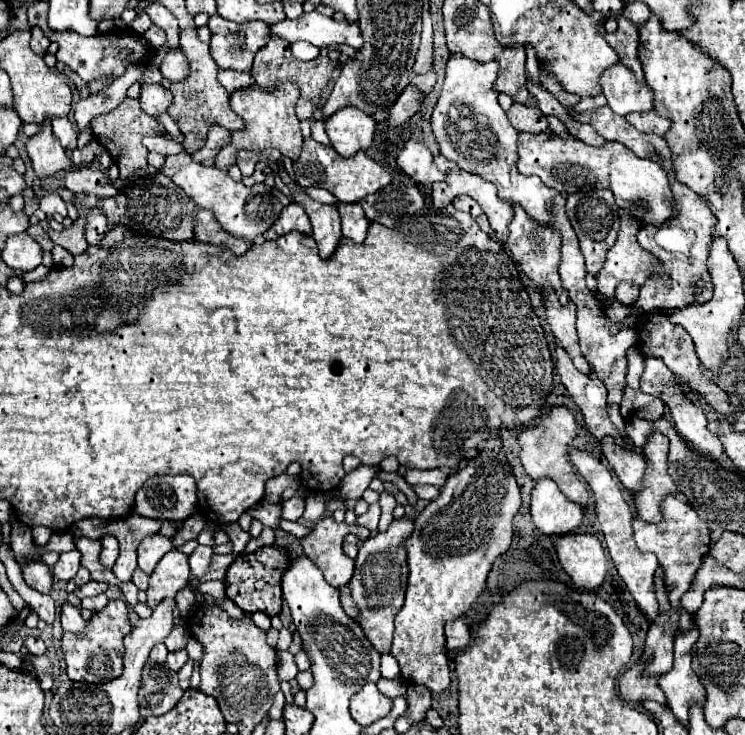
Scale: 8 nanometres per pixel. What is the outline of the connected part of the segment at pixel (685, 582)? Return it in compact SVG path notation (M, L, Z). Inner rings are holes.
M669 495L663 503L663 525L651 525L643 519L633 519L633 531L635 531L635 543L639 551L647 551L657 555L663 571L665 571L665 585L669 589L669 601L679 611L679 633L693 629L693 615L681 607L681 597L691 589L691 583L703 563L703 557L709 553L711 545L711 531L707 521L703 521L693 507L685 503L683 497Z

